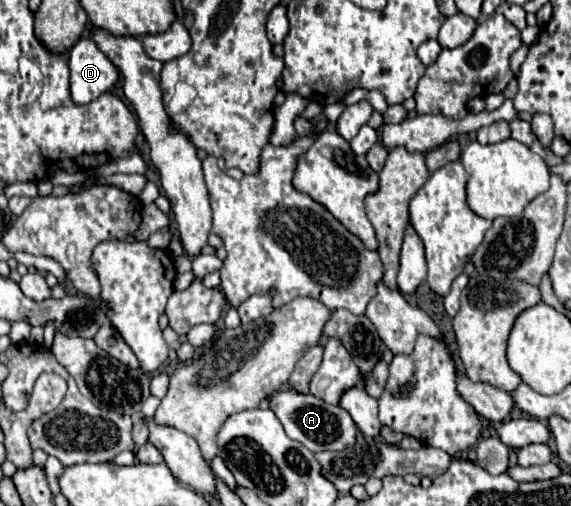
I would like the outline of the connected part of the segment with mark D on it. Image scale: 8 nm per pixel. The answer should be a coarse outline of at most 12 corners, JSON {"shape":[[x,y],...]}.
{"shape":[[92,38],[68,50],[70,92],[88,104],[118,80]]}

